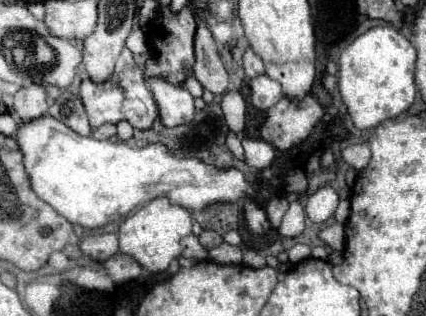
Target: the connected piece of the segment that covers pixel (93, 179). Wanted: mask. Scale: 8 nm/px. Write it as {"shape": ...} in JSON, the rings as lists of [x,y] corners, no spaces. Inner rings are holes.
{"shape":[[[51,115],[25,123],[25,127],[17,125],[17,135],[33,191],[73,225],[97,229],[125,217],[151,199],[167,197],[173,205],[189,211],[203,211],[217,203],[243,203],[249,231],[267,233],[271,229],[265,207],[249,195],[251,185],[237,167],[221,169],[197,161],[197,157],[179,159],[161,143],[129,147],[123,141],[113,143],[81,137]]]}

